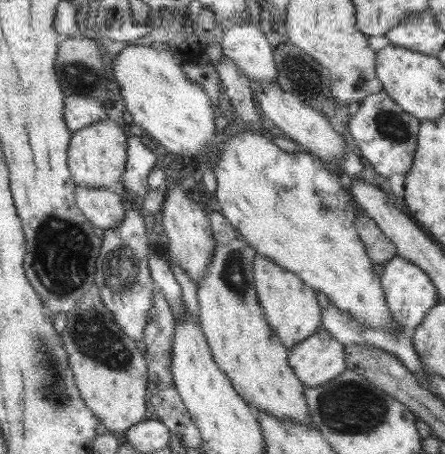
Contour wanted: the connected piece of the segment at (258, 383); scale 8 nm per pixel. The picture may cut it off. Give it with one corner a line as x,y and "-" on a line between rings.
207,209
216,248
208,267
208,276
197,287
199,322
220,368
230,377
234,388
260,411
282,420
314,425
305,395
306,386
290,364
290,349
274,332
265,308
258,298
254,280
257,250
221,213

